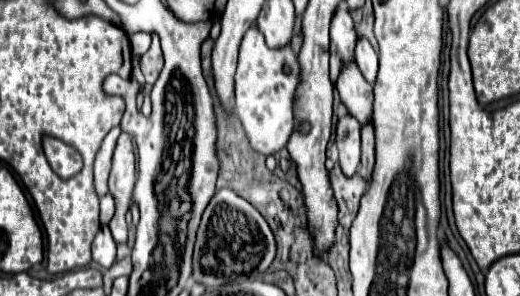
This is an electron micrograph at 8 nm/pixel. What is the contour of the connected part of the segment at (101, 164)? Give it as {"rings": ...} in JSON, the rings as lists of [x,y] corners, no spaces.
{"rings":[[[120,126],[112,128],[110,134],[104,138],[102,148],[96,154],[96,162],[94,162],[94,184],[96,184],[96,192],[98,196],[104,196],[108,192],[108,174],[112,168],[112,150],[116,146],[116,140],[120,136]]]}

